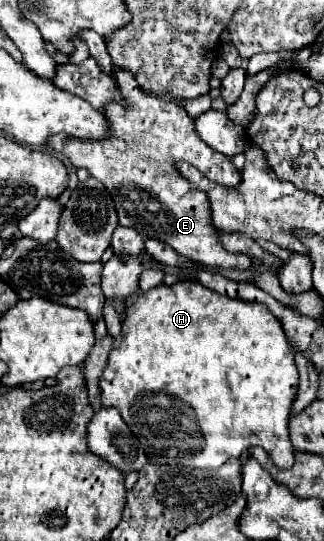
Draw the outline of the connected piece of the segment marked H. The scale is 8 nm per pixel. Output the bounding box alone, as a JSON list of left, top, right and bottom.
[99,281,299,469]

